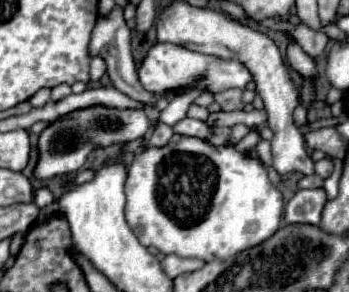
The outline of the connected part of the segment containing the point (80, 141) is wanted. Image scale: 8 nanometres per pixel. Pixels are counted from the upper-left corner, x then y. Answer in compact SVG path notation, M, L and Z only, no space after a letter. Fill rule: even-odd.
M90 106L82 110L72 110L54 122L50 122L38 136L38 162L34 168L36 180L50 180L54 176L66 176L78 172L90 152L96 148L108 148L114 144L126 144L138 140L148 130L148 118L140 108L108 108Z

